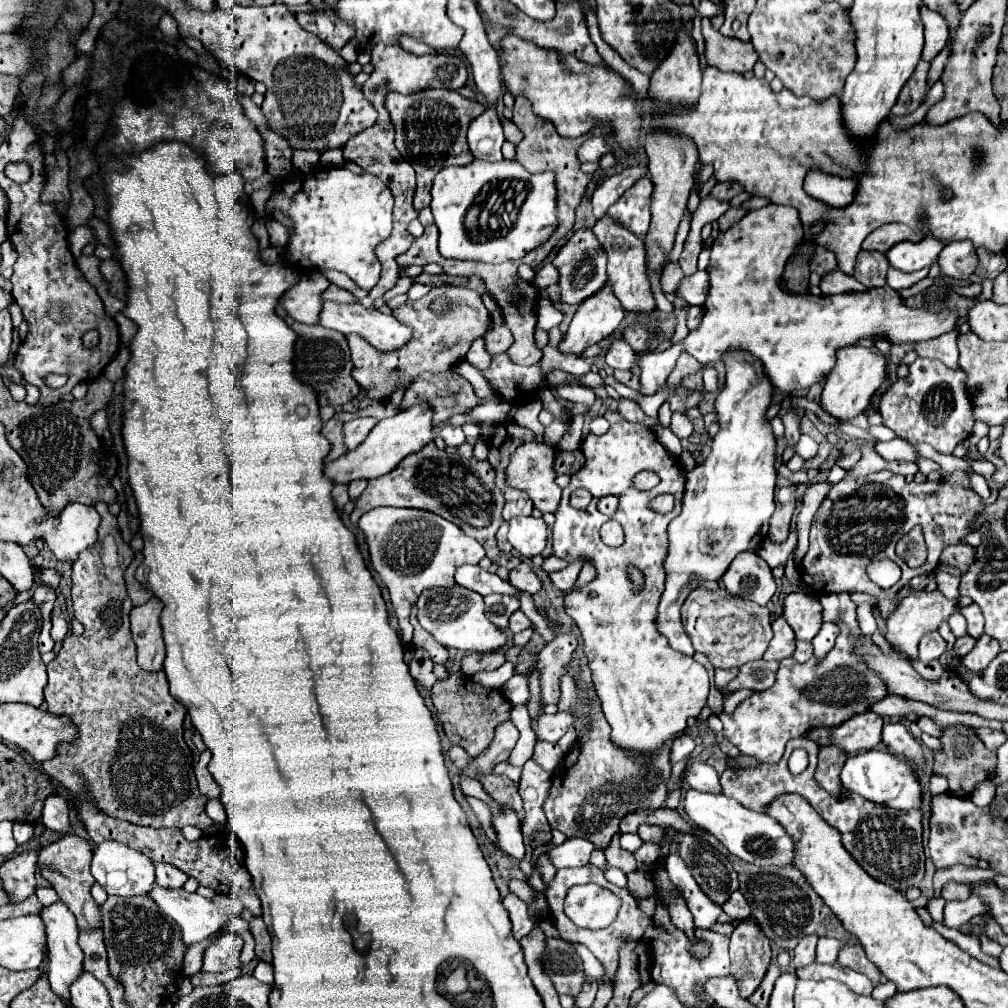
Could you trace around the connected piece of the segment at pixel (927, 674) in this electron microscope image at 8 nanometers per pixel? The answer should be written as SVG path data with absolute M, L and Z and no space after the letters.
M935 659L935 661L929 661L929 663L915 661L913 667L915 667L915 671L917 671L919 675L923 675L923 677L929 679L929 681L939 681L939 679L943 677L943 673L945 673L945 669L941 667L941 663L939 663L937 659Z

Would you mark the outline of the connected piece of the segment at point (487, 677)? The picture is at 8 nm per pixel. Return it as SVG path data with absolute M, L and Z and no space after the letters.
M505 661L499 669L493 669L493 671L477 671L471 675L473 683L479 683L483 687L489 687L489 689L499 689L505 681L509 681L513 675L513 663Z

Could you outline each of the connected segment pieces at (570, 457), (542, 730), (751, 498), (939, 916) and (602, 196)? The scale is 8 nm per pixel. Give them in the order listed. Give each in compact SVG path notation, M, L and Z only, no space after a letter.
M559 449L555 453L555 473L573 473L583 465L583 453L581 451L565 451Z
M563 711L563 713L555 713L555 715L541 715L541 723L537 723L535 733L539 735L539 739L549 741L549 743L557 743L569 729L577 727L577 715L573 711Z
M723 359L723 363L727 367L727 385L723 391L719 391L717 401L715 401L721 429L713 437L711 453L693 471L687 473L689 483L685 485L683 511L667 527L669 549L663 561L665 589L661 593L661 599L657 605L657 617L655 617L657 629L661 635L667 637L669 647L685 655L693 655L695 651L679 619L681 605L685 603L689 593L695 591L703 581L719 581L737 553L745 549L757 549L761 545L761 541L767 537L767 531L769 531L769 517L775 509L775 503L773 503L773 487L777 479L775 465L773 465L775 437L773 437L771 425L765 421L765 411L771 403L773 385L769 383L767 377L757 377L755 367L751 363L745 363L743 359Z
M929 898L929 902L927 905L927 910L932 916L934 922L941 922L943 920L943 909L946 904L946 901L940 898Z
M633 167L633 169L625 169L623 173L613 175L613 177L609 177L607 181L603 181L603 183L593 191L591 198L596 221L607 211L607 207L611 207L613 203L617 203L617 199L625 193L625 189L629 189L635 181L639 181L639 179L645 177L645 175L647 175L647 169Z

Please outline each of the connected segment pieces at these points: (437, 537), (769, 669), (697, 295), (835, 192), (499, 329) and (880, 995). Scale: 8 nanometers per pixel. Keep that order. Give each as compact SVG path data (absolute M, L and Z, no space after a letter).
M377 507L367 511L357 525L365 535L371 565L389 591L389 599L393 603L401 627L401 641L405 643L404 661L409 664L414 655L414 648L409 644L413 635L413 627L409 623L409 609L415 603L417 595L429 587L455 585L453 577L457 567L479 565L479 561L485 557L485 549L479 541L467 537L451 521L423 509Z
M765 659L745 663L739 669L739 675L725 689L721 689L721 693L737 691L737 689L753 689L753 691L769 689L775 683L777 667L779 667L779 661L765 661Z
M697 271L685 277L677 289L677 293L681 293L683 299L689 301L691 305L703 305L707 291L709 291L709 275L705 271Z
M811 171L805 179L805 191L831 207L843 207L851 203L855 183L841 177L829 177L821 171Z
M491 325L489 333L485 333L485 345L491 355L507 351L511 343L513 343L513 333L505 325Z
M889 981L889 983L885 983L885 985L875 987L875 989L873 989L873 993L871 993L871 997L873 997L873 999L877 999L877 1001L883 1001L883 999L891 997L893 993L895 993L895 985Z

